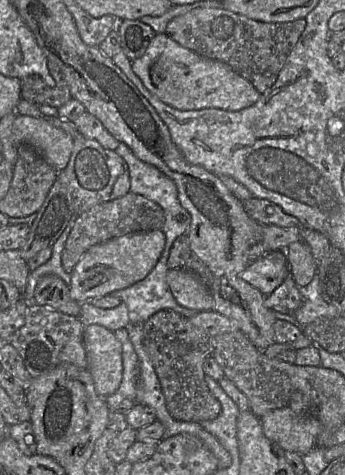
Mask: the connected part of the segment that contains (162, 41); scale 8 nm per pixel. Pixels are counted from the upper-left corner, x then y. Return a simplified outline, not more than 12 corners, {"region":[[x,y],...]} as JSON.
{"region":[[156,33],[132,70],[179,110],[261,95],[228,64]]}

